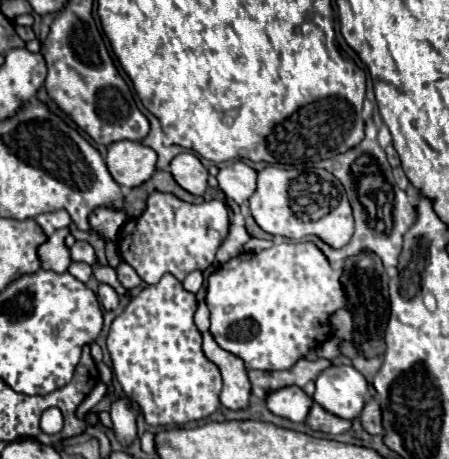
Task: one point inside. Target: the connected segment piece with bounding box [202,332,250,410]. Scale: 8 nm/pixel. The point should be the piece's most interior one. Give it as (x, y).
(236, 391)

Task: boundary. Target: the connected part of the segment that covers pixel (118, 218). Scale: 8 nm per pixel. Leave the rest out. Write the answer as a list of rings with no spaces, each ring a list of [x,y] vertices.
[[[100,208],[90,216],[90,222],[94,226],[94,230],[104,238],[104,240],[116,240],[116,234],[120,232],[120,226],[124,226],[124,222],[130,216],[124,210],[108,210],[108,208]]]

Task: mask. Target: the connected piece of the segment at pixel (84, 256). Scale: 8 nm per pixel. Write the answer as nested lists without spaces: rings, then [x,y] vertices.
[[[76,242],[70,248],[70,254],[72,254],[72,260],[76,260],[76,262],[86,262],[86,264],[94,264],[96,262],[94,248],[88,242]]]

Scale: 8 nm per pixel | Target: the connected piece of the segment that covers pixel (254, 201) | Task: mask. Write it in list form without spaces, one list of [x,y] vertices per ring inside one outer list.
[[[266,166],[258,172],[258,188],[250,198],[250,212],[264,232],[286,236],[294,242],[302,240],[304,236],[316,234],[332,248],[342,248],[354,234],[352,208],[346,198],[344,186],[324,168],[300,172],[296,168],[280,170]]]

